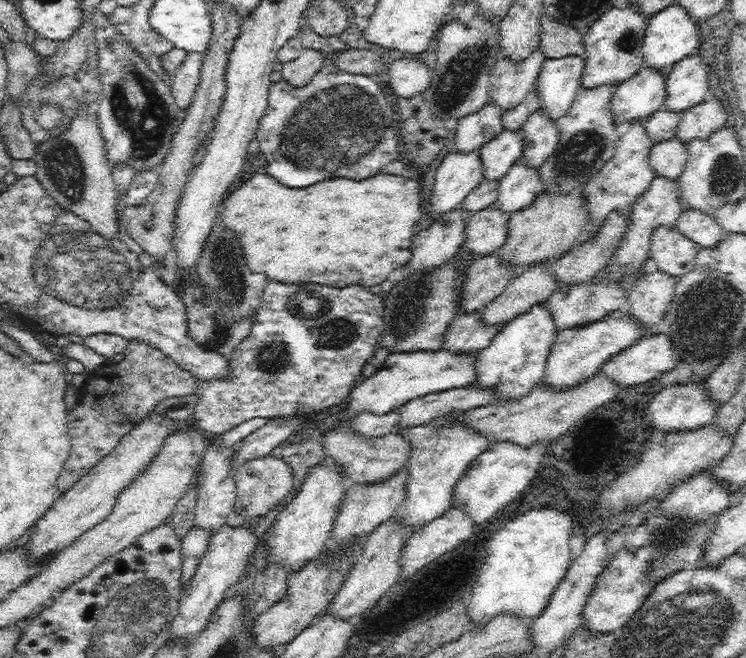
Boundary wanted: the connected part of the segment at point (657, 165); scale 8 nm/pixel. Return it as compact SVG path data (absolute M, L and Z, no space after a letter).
M674 136L672 140L653 144L648 158L656 174L676 180L683 174L688 155L687 145Z

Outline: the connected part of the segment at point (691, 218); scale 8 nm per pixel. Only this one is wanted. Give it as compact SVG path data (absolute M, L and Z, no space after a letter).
M685 208L675 224L682 235L703 248L715 248L726 232L718 221L694 208Z

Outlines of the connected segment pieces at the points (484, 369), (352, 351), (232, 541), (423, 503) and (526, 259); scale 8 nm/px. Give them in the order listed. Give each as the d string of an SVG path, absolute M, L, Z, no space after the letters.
M534 304L529 312L506 323L486 348L478 350L475 381L471 386L493 390L495 400L520 400L528 396L536 382L543 380L549 350L557 332L554 317L548 312L547 304Z
M270 282L263 290L262 303L258 313L253 318L249 335L238 344L232 356L228 359L227 367L230 374L221 379L198 381L195 393L197 405L194 409L191 424L201 428L206 435L223 434L236 428L238 424L250 420L250 418L273 418L276 416L298 416L320 412L330 406L336 406L344 400L349 400L350 391L357 385L358 377L362 377L362 368L374 356L374 352L380 345L380 338L384 332L384 304L380 295L370 292L370 289L360 284L350 284L348 288L330 288L320 284L282 284L282 282Z
M248 522L241 527L232 527L225 523L218 528L218 532L209 537L207 551L200 559L192 580L181 590L179 611L174 617L169 638L179 638L183 642L194 640L206 628L212 612L224 601L224 592L232 584L240 584L240 577L246 574L248 558L256 549L256 543L261 540L254 535L250 526Z
M450 412L422 426L397 428L404 439L410 441L409 475L406 481L405 503L401 506L401 522L413 531L444 514L453 504L455 484L464 476L475 458L489 447L489 440L477 430L457 422L461 412Z
M582 190L578 193L566 194L540 192L530 207L508 214L508 238L497 251L497 255L510 266L514 266L517 269L516 272L523 270L530 264L536 264L536 262L556 259L562 254L572 251L581 242L581 238L585 235L584 230L588 230L587 216L588 207L586 207L586 201L582 197Z

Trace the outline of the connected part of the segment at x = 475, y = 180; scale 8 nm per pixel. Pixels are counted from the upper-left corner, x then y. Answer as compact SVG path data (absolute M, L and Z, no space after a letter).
M478 151L447 154L436 172L436 183L430 200L432 218L460 208L483 179L484 166Z

